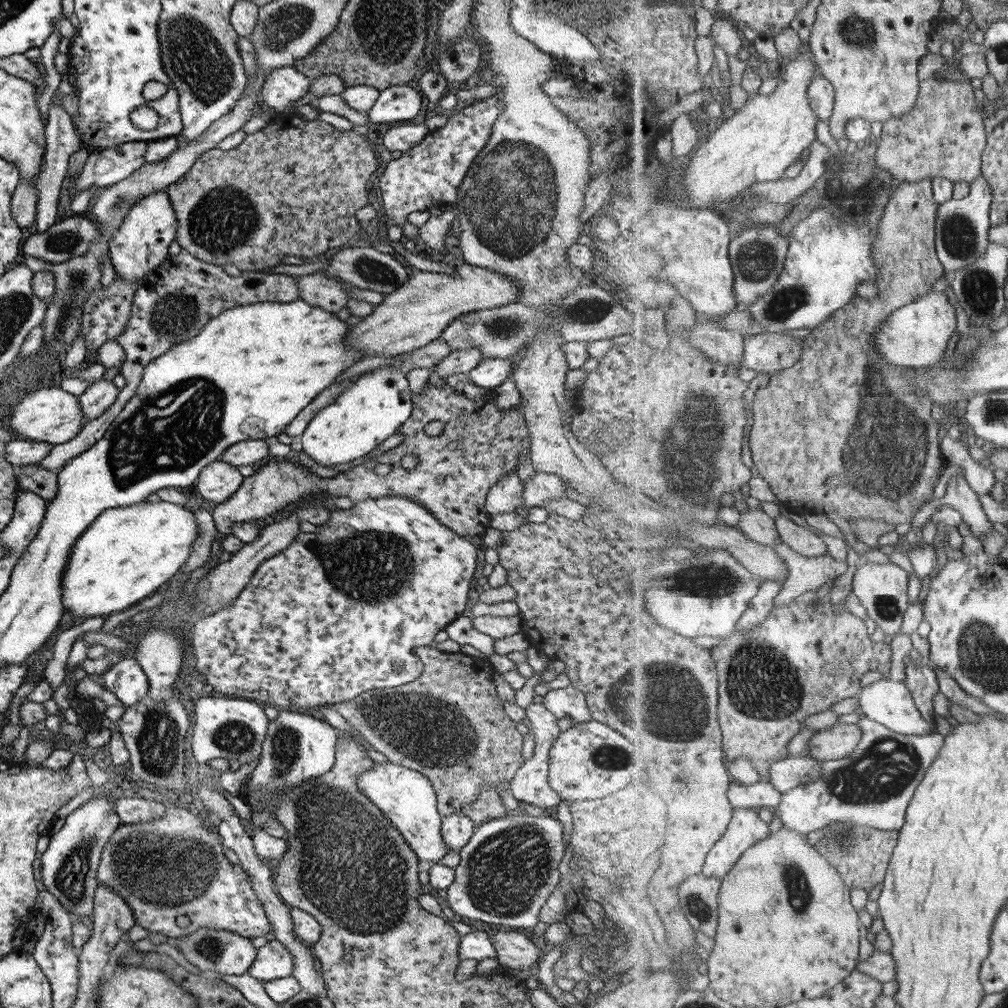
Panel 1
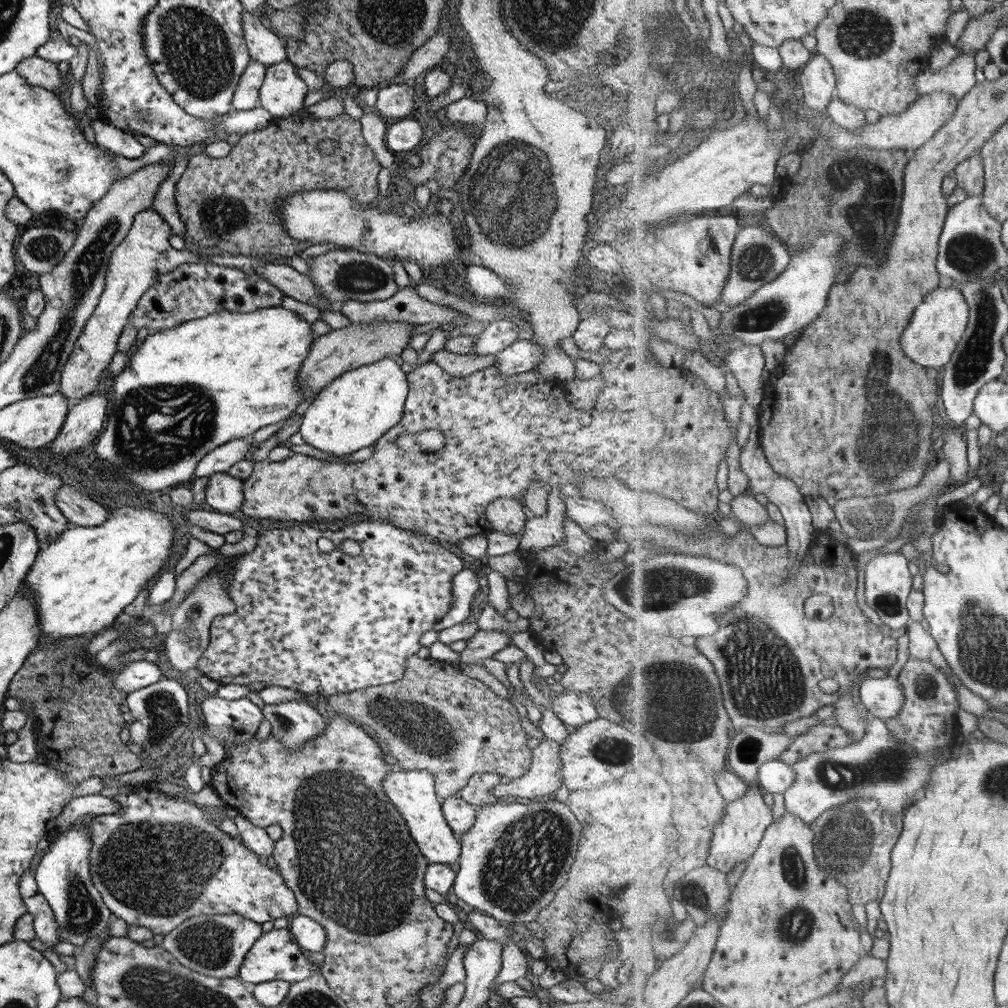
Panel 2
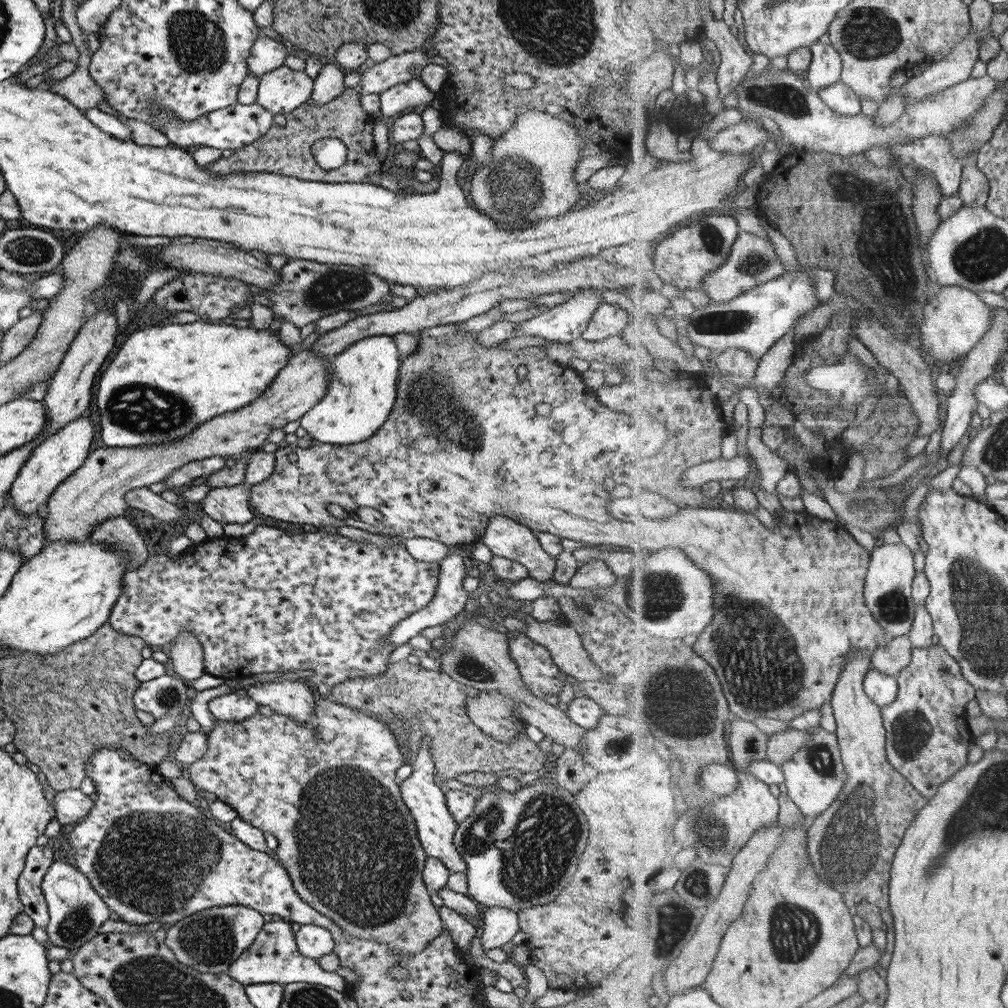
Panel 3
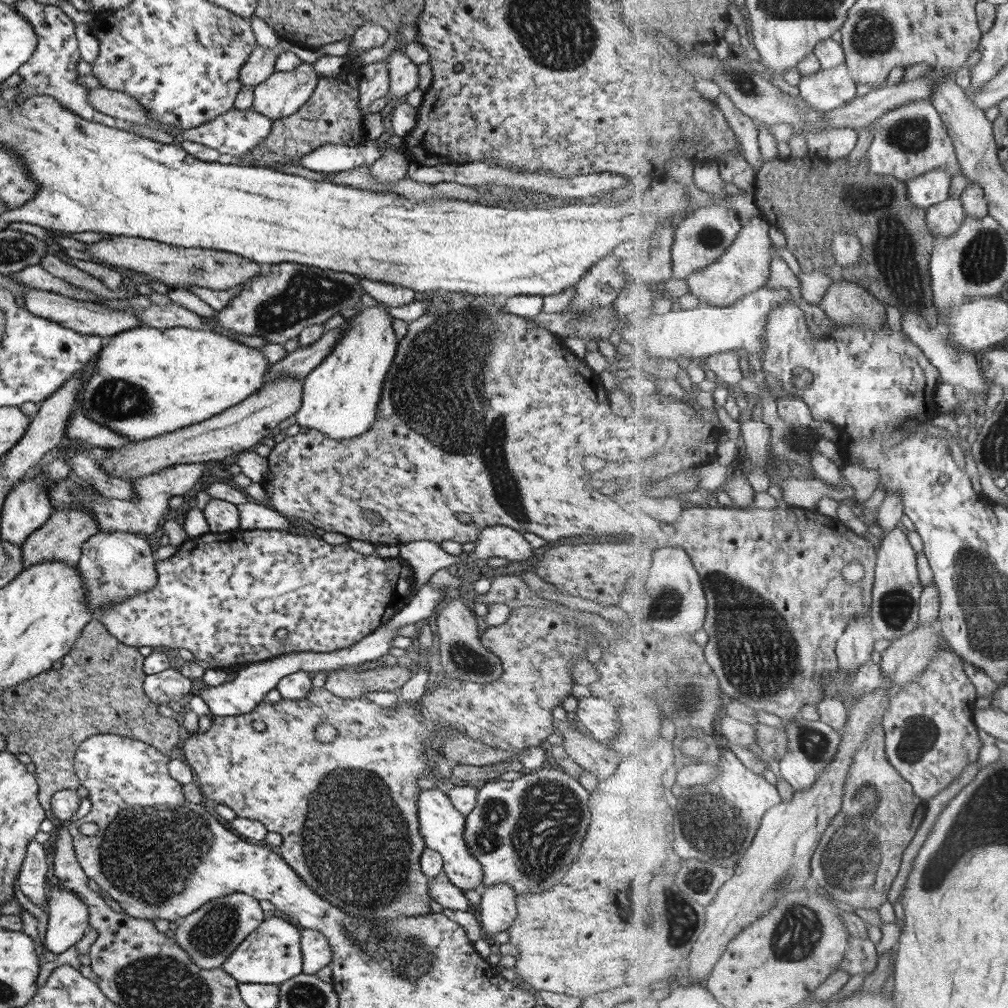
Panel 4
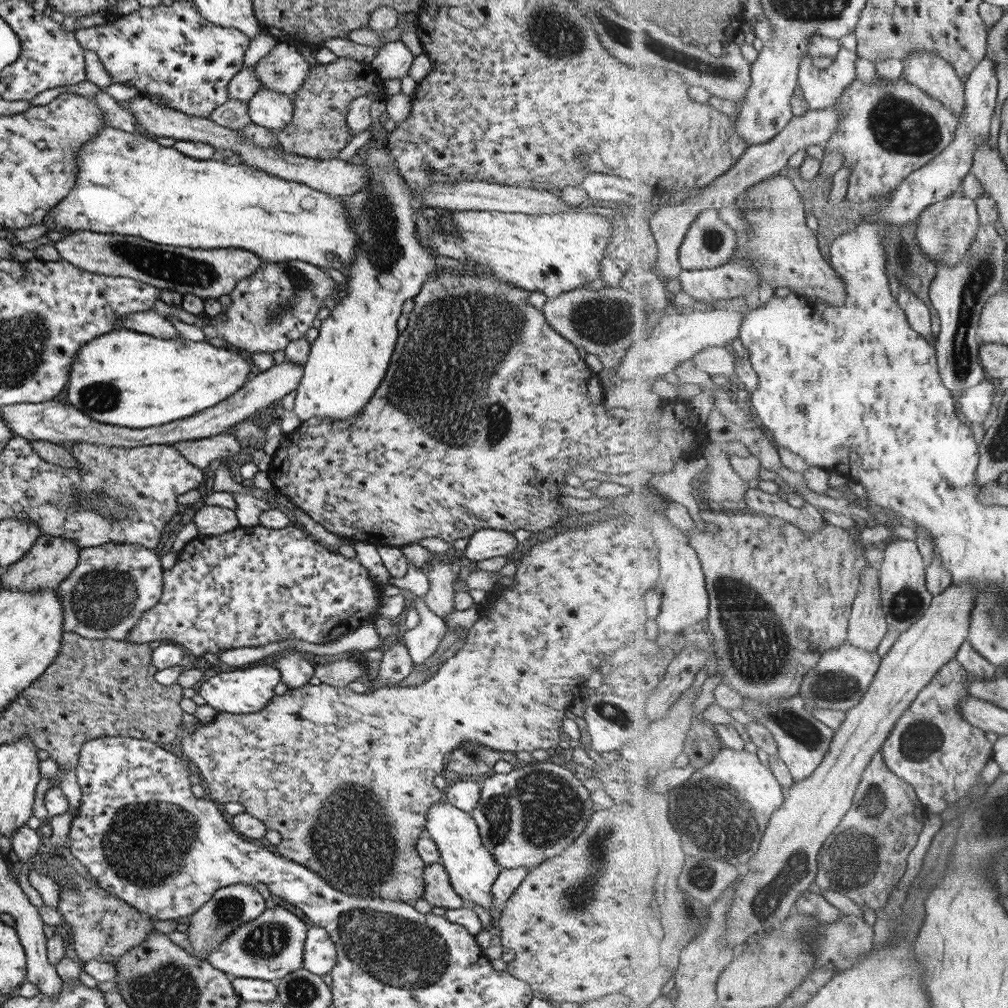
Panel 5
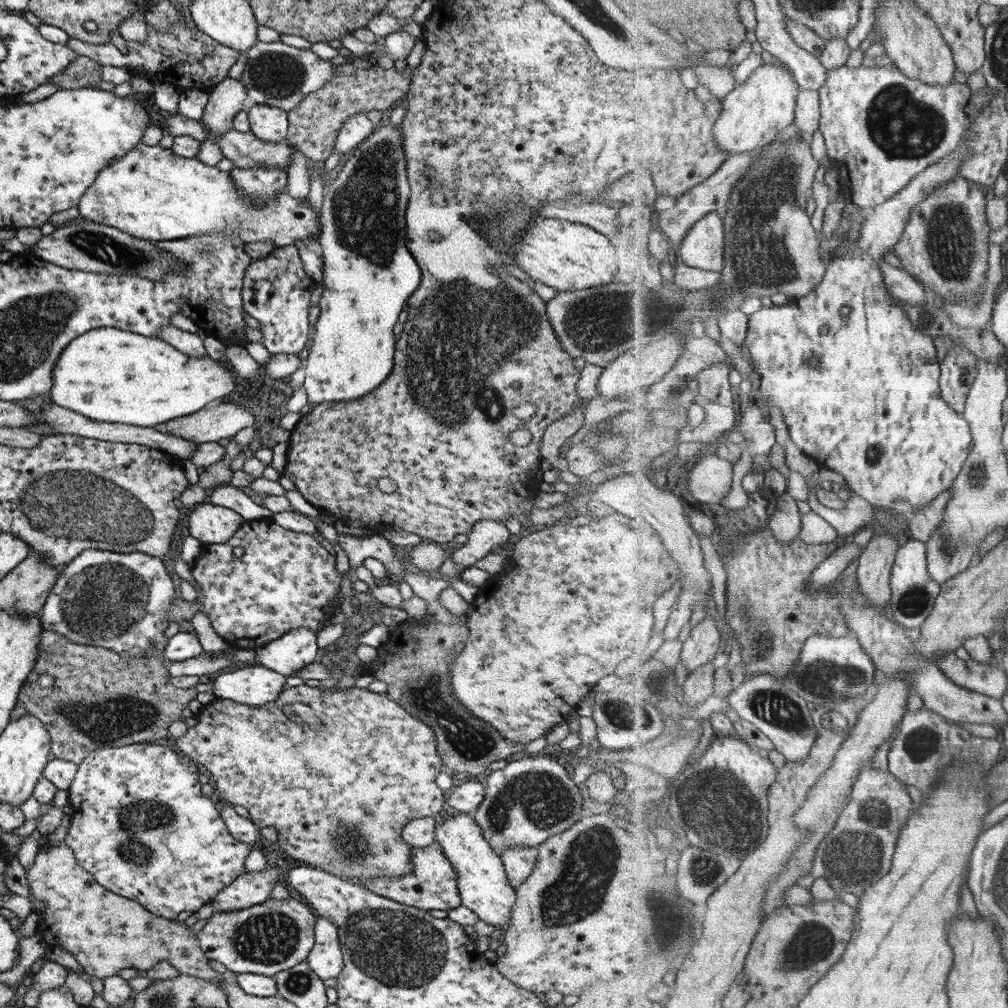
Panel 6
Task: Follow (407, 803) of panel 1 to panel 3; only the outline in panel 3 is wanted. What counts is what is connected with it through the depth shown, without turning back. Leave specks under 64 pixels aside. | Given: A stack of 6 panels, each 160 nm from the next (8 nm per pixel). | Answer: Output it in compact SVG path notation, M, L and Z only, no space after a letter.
M422 739L419 745L419 752L411 762L412 772L410 776L397 782L400 795L405 806L408 808L411 818L416 826L416 836L421 849L426 856L438 858L452 872L464 872L466 870L465 861L457 853L452 839L458 823L453 820L451 813L447 810L444 799L444 791L433 782L434 766L431 762L429 752L427 752L428 739Z

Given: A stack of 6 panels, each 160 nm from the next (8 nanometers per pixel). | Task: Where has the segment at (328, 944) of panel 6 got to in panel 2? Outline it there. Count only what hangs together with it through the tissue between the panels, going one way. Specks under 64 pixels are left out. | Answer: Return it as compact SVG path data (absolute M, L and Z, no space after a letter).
M299 914L291 918L282 916L281 918L272 920L272 923L273 929L288 928L294 942L297 943L297 946L303 951L307 953L322 952L326 932L323 930L323 927L312 918Z

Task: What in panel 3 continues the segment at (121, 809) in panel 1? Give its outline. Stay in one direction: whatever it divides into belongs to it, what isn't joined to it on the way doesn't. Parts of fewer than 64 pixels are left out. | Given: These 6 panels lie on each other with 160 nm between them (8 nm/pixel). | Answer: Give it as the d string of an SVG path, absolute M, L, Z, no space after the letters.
M69 789L56 792L52 800L54 817L58 822L69 828L77 824L91 810L93 801L80 789Z

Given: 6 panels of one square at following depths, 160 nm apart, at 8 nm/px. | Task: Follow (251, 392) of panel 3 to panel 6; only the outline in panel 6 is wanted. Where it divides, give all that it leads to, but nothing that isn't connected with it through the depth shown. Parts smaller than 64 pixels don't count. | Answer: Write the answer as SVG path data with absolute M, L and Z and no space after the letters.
M105 327L88 330L61 349L51 370L49 394L53 404L91 420L156 427L172 418L187 416L205 406L219 404L233 390L234 381L235 374L223 360L213 361L207 355L190 357L160 338Z

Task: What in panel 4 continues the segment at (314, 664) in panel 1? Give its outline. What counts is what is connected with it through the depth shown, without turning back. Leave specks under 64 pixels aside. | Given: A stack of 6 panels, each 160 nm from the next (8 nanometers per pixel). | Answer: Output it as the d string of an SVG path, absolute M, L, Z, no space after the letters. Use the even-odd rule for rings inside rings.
M233 529L224 533L207 532L201 537L190 537L180 544L174 554L164 560L155 560L156 583L153 588L140 592L129 598L120 598L108 608L102 610L100 622L121 644L125 646L167 646L167 648L185 648L197 658L207 662L211 668L230 668L239 670L244 664L259 662L287 653L304 652L333 652L340 648L347 648L355 644L377 627L387 623L390 618L409 602L413 596L410 594L412 587L411 567L399 556L394 558L380 558L377 555L361 555L353 551L347 544L331 545L325 543L319 536L293 535L285 530L246 530ZM285 629L285 640L274 638L275 632Z

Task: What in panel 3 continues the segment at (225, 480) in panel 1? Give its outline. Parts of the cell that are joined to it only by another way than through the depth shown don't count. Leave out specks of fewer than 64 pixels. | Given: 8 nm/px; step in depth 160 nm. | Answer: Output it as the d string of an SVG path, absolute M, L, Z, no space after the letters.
M245 481L235 486L213 488L199 501L201 511L221 524L253 520L249 506L250 485Z

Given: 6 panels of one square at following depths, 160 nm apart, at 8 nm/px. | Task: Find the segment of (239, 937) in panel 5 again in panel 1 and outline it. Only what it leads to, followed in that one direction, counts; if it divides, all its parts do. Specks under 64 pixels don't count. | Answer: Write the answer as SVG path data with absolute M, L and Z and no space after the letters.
M268 940L256 949L255 958L251 961L246 973L258 981L285 978L292 973L293 957L278 940Z

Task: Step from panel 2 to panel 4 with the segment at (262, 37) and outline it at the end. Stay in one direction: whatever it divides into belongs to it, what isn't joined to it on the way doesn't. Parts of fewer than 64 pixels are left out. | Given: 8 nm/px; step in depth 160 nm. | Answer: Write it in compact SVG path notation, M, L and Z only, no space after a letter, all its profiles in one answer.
M255 46L241 65L238 72L238 81L245 86L254 87L263 82L274 70L278 49L267 49Z

